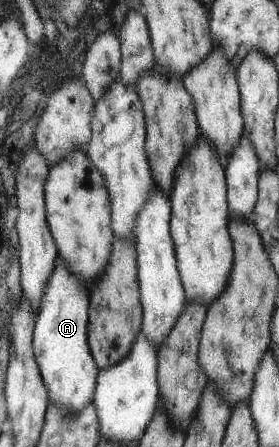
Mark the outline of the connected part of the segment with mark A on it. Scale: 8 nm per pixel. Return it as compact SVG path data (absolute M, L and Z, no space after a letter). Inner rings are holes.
M58 258L36 311L32 344L49 401L77 411L92 401L98 367L88 344L89 291L86 285Z

